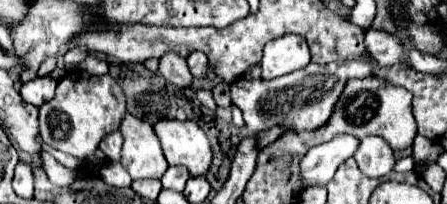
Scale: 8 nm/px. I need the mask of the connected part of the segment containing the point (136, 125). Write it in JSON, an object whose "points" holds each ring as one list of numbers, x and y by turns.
{"points":[[125,113,121,121,121,133,125,137,121,151,121,165,133,179,161,179,169,163,163,159,159,137,153,125]]}

